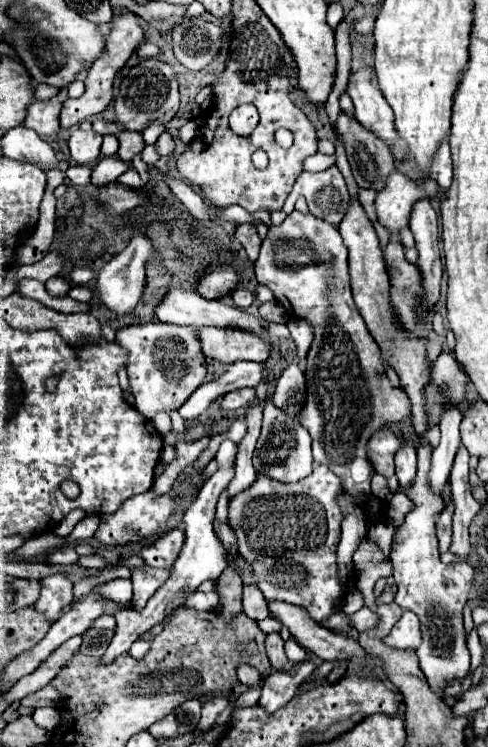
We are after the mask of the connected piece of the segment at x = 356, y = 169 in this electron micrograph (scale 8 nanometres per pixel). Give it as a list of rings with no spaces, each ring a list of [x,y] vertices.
[[[345,113],[339,115],[337,129],[343,135],[347,159],[357,185],[363,189],[375,189],[379,193],[393,171],[393,157],[387,145],[383,145],[381,139],[377,141],[371,131]]]

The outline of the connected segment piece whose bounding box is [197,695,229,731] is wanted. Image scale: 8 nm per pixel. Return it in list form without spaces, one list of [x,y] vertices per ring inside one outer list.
[[[217,695],[217,697],[213,697],[213,699],[209,699],[205,705],[203,705],[203,713],[201,713],[201,721],[199,721],[199,729],[203,729],[203,731],[207,731],[207,729],[211,729],[213,727],[213,723],[215,723],[215,719],[219,717],[219,713],[225,709],[229,705],[229,701],[227,701],[227,697],[225,695]]]

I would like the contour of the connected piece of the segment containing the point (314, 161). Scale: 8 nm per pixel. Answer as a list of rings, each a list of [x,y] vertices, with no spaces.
[[[315,153],[313,157],[309,157],[305,161],[305,171],[325,171],[325,169],[329,169],[329,165],[335,165],[335,163],[337,163],[335,155]]]

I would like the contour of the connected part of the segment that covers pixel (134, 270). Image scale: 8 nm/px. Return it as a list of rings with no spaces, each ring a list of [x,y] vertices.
[[[135,235],[131,239],[131,243],[127,245],[127,249],[123,253],[119,253],[115,259],[111,259],[101,271],[99,271],[99,279],[97,279],[97,291],[101,301],[115,313],[131,313],[133,307],[139,303],[141,299],[141,291],[145,285],[145,261],[149,259],[153,247],[151,243],[143,237],[143,235]]]

